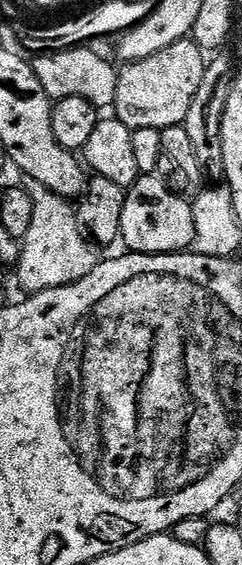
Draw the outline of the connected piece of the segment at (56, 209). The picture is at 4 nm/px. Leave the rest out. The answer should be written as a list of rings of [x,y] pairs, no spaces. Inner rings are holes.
[[[23,174],[20,185],[30,193],[34,201],[33,220],[30,229],[21,240],[20,260],[16,264],[18,281],[25,294],[36,294],[46,289],[65,287],[74,284],[95,269],[98,256],[93,246],[88,243],[78,229],[76,212],[73,204],[52,190],[46,189],[34,177]]]

